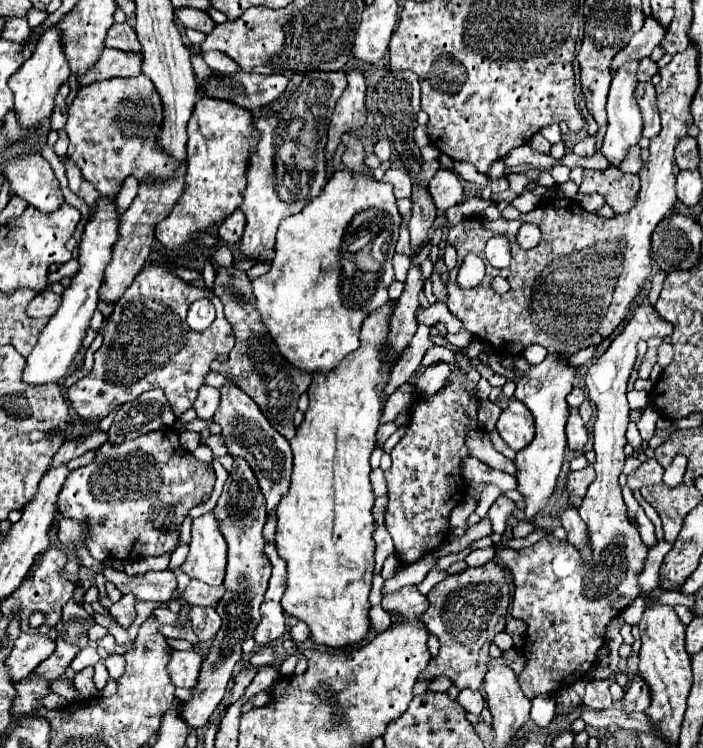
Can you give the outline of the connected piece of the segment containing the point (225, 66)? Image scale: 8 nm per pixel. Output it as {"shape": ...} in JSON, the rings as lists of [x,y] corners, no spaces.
{"shape":[[[204,52],[204,60],[212,70],[216,70],[220,74],[232,74],[232,72],[240,70],[236,66],[236,62],[232,58],[228,58],[226,54],[222,54],[222,52]]]}

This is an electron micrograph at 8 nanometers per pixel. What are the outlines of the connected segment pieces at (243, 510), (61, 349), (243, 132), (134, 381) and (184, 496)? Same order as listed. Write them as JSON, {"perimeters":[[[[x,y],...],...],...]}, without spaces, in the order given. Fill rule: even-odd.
{"perimeters":[[[[244,458],[234,460],[234,468],[230,476],[232,476],[230,490],[222,492],[214,510],[220,532],[224,534],[224,540],[228,544],[228,566],[226,566],[226,578],[224,578],[226,592],[216,606],[216,612],[222,618],[222,628],[212,640],[210,652],[202,662],[200,678],[196,686],[192,688],[194,694],[188,700],[178,702],[184,722],[196,730],[204,728],[210,722],[214,710],[224,698],[226,684],[232,678],[236,664],[240,662],[242,644],[254,636],[254,628],[260,622],[260,604],[264,600],[268,578],[270,578],[270,560],[264,554],[264,536],[262,536],[262,528],[266,524],[264,496],[260,492],[260,486],[256,482],[252,468],[248,466]]],[[[100,198],[98,206],[96,206],[96,214],[88,220],[86,230],[84,230],[84,238],[78,246],[78,250],[80,250],[78,262],[80,262],[82,268],[72,278],[70,288],[64,290],[62,306],[50,318],[46,328],[40,332],[38,344],[34,346],[30,356],[26,358],[26,366],[24,366],[24,374],[22,374],[26,384],[30,384],[30,386],[58,384],[62,378],[66,378],[74,356],[82,348],[82,338],[84,338],[84,334],[88,330],[88,324],[90,324],[90,318],[96,310],[98,288],[100,288],[100,282],[104,278],[104,268],[110,264],[112,244],[118,238],[118,220],[120,220],[120,216],[116,214],[114,200],[112,198]]],[[[200,98],[200,100],[196,102],[196,108],[194,108],[194,112],[192,112],[192,118],[188,120],[188,142],[186,142],[186,154],[188,154],[188,156],[186,156],[186,188],[184,188],[182,196],[178,198],[178,204],[174,206],[174,210],[168,214],[168,218],[164,218],[164,220],[156,226],[156,240],[158,240],[166,250],[178,250],[178,248],[182,248],[184,244],[188,244],[188,242],[192,240],[194,234],[204,232],[204,230],[208,230],[208,228],[214,226],[214,224],[220,224],[224,218],[228,218],[228,214],[232,214],[232,212],[240,206],[240,202],[242,202],[242,194],[240,194],[240,190],[244,190],[244,186],[246,186],[248,156],[252,154],[256,142],[258,142],[258,132],[252,128],[252,114],[250,114],[248,110],[242,110],[242,108],[238,108],[238,106],[232,104],[232,102],[214,100],[214,98]]],[[[164,262],[146,266],[114,304],[114,312],[104,322],[104,342],[94,352],[92,372],[68,388],[68,400],[74,412],[88,422],[106,418],[116,406],[132,402],[144,390],[162,388],[176,416],[192,408],[198,388],[210,372],[210,362],[234,348],[232,326],[224,318],[222,302],[214,302],[216,320],[204,332],[192,332],[186,324],[186,312],[198,298],[210,296],[202,288],[192,288],[170,274]]],[[[174,428],[170,430],[156,430],[152,434],[144,434],[136,440],[122,442],[118,446],[112,444],[102,444],[96,450],[94,462],[88,466],[82,466],[74,472],[68,474],[58,500],[56,500],[56,510],[64,518],[72,518],[76,522],[84,522],[88,526],[88,542],[86,548],[92,554],[92,558],[106,562],[106,560],[138,560],[144,556],[160,556],[164,552],[170,552],[178,546],[178,530],[172,530],[174,524],[182,524],[182,520],[188,516],[188,512],[206,502],[214,490],[216,474],[210,464],[198,462],[188,450],[180,446],[178,434]],[[174,508],[174,522],[168,526],[168,532],[162,532],[160,528],[154,528],[152,522],[148,520],[152,512],[160,510],[170,510]]]]}

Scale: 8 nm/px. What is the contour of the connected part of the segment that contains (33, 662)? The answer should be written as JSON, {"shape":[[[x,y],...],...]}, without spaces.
{"shape":[[[20,632],[4,662],[10,672],[10,682],[16,684],[20,682],[20,678],[26,678],[28,674],[32,674],[32,670],[52,652],[54,652],[54,640],[50,640],[48,636],[38,632],[34,634]]]}

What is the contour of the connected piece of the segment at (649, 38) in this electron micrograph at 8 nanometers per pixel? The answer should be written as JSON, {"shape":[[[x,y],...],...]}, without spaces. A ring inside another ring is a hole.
{"shape":[[[646,16],[642,30],[636,32],[634,38],[614,56],[612,70],[616,70],[618,66],[626,64],[628,60],[640,60],[640,58],[650,56],[652,50],[662,42],[664,34],[666,34],[664,26],[660,26],[660,22],[656,22],[656,18]]]}

